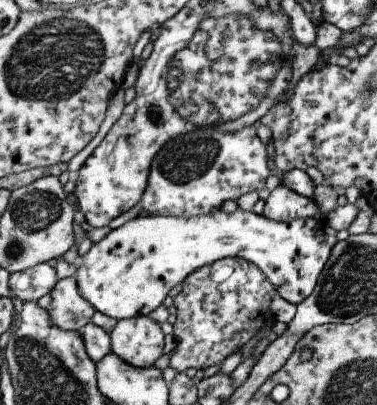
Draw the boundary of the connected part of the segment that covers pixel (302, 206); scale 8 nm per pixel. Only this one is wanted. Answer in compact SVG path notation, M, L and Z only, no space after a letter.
M278 185L265 200L263 215L276 222L308 219L320 214L317 202L290 190L290 187Z

